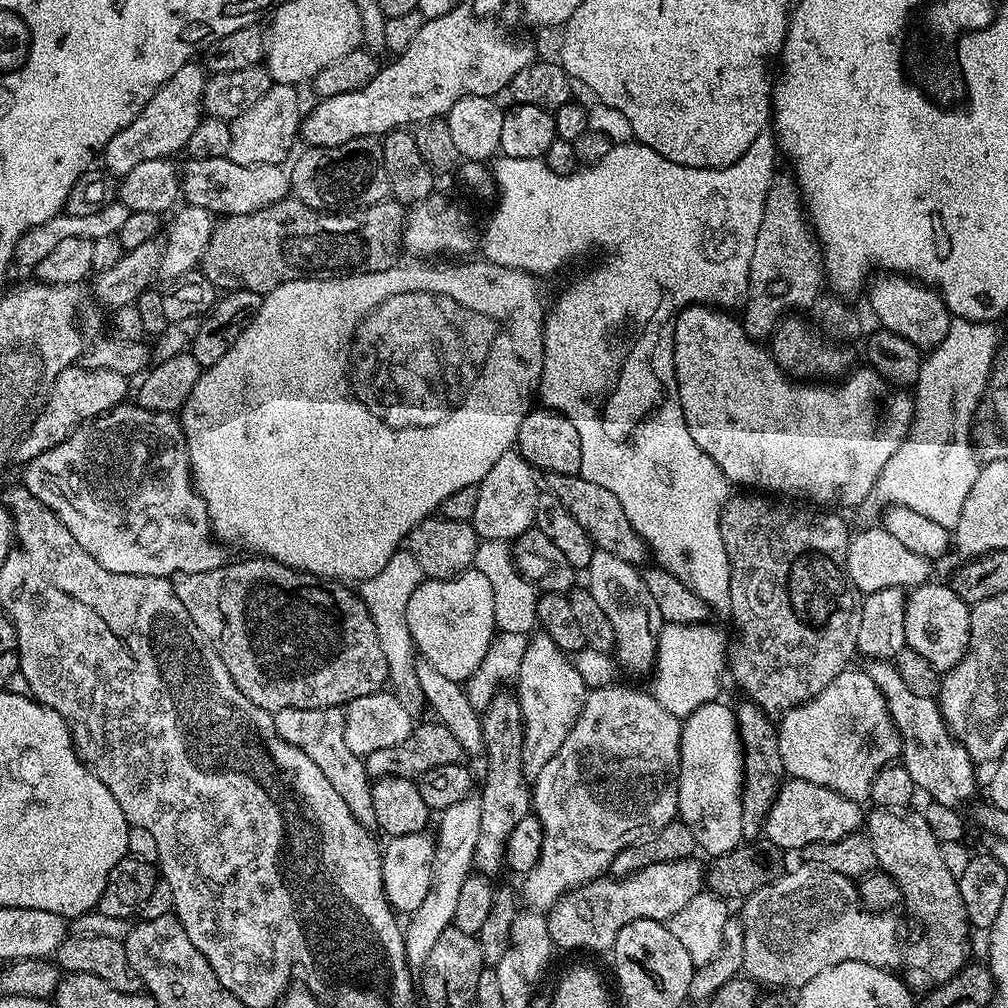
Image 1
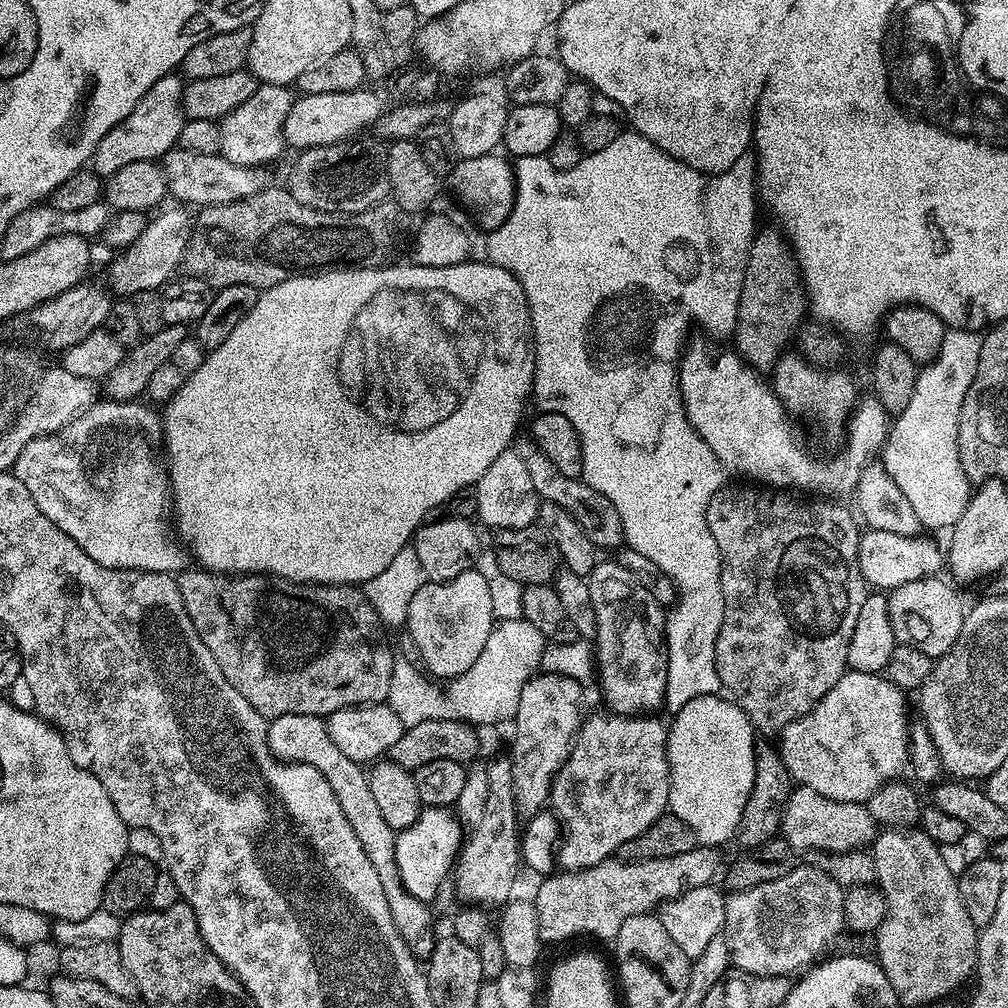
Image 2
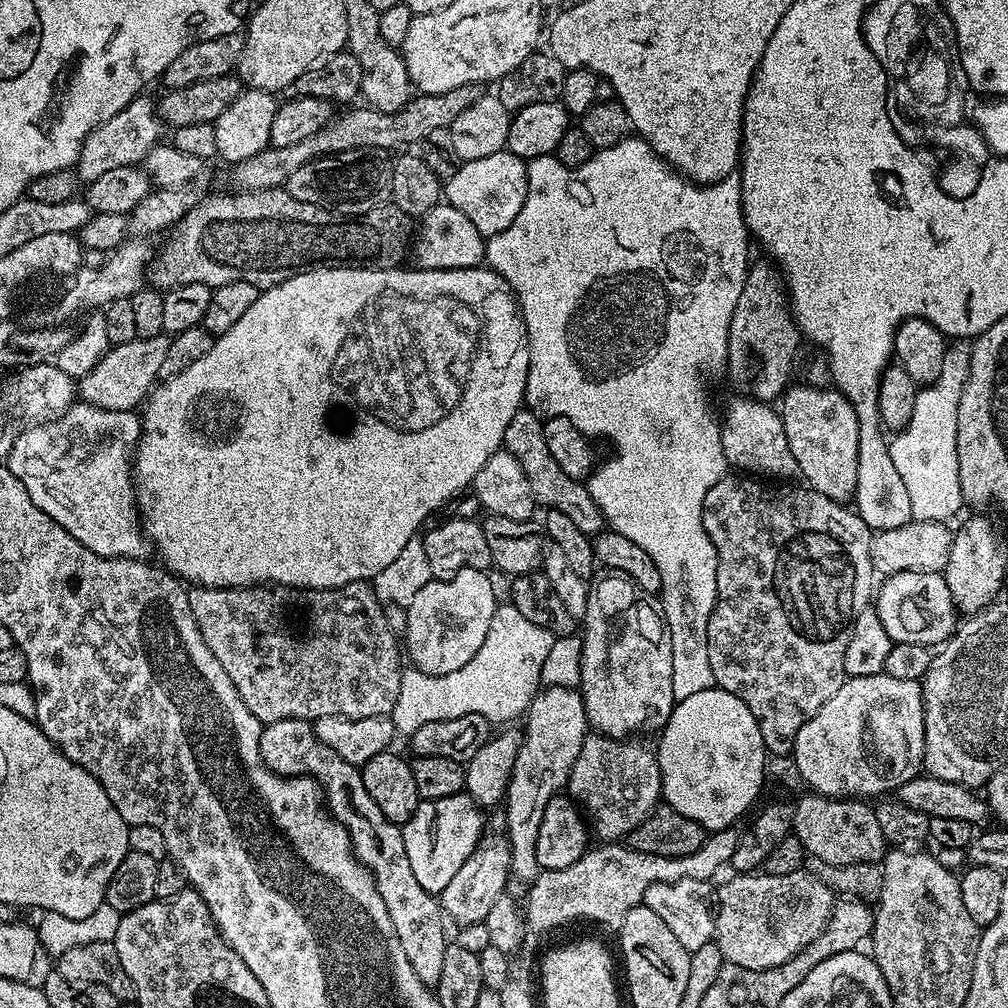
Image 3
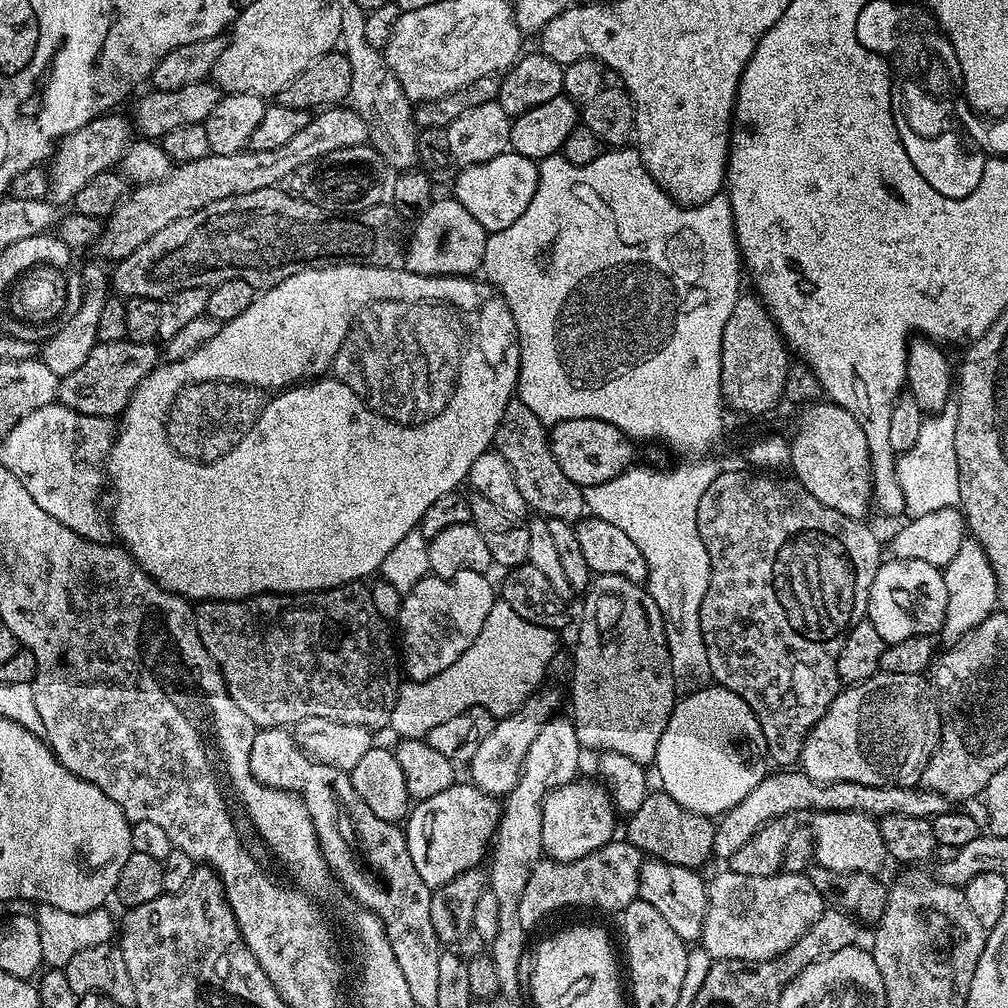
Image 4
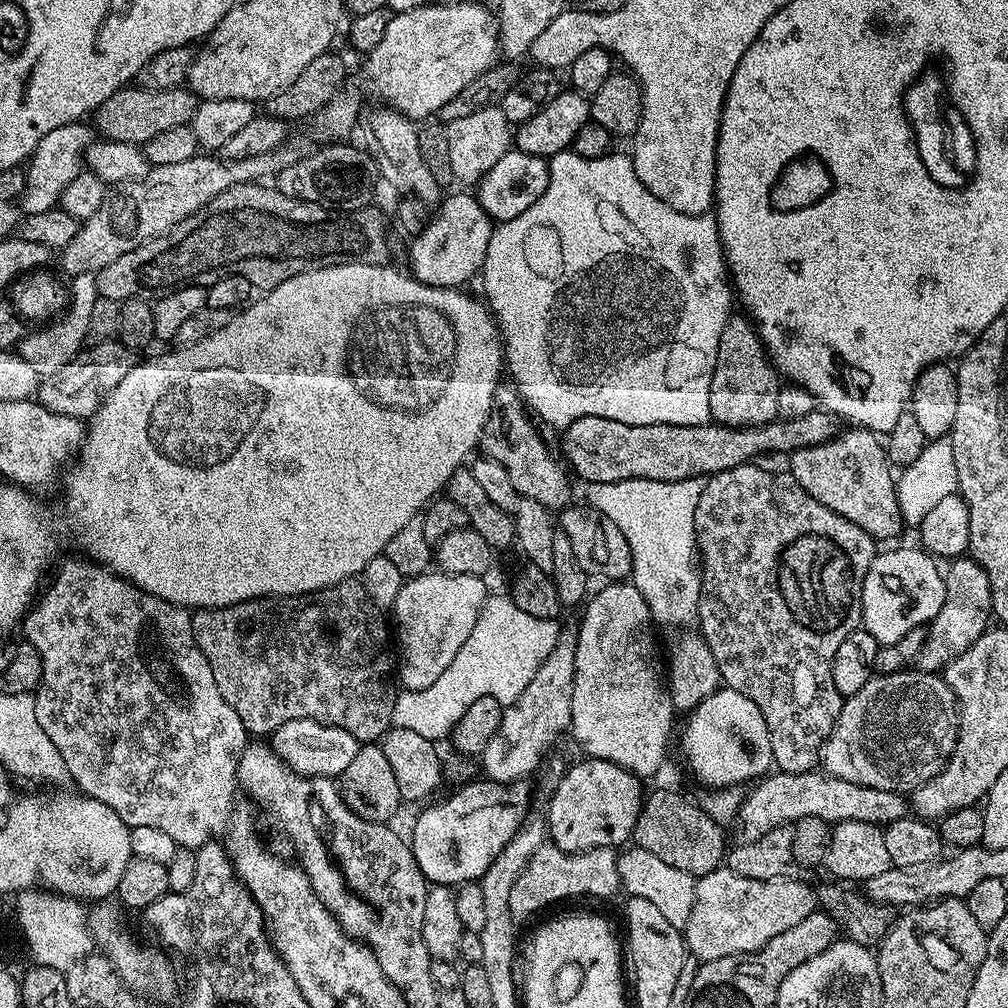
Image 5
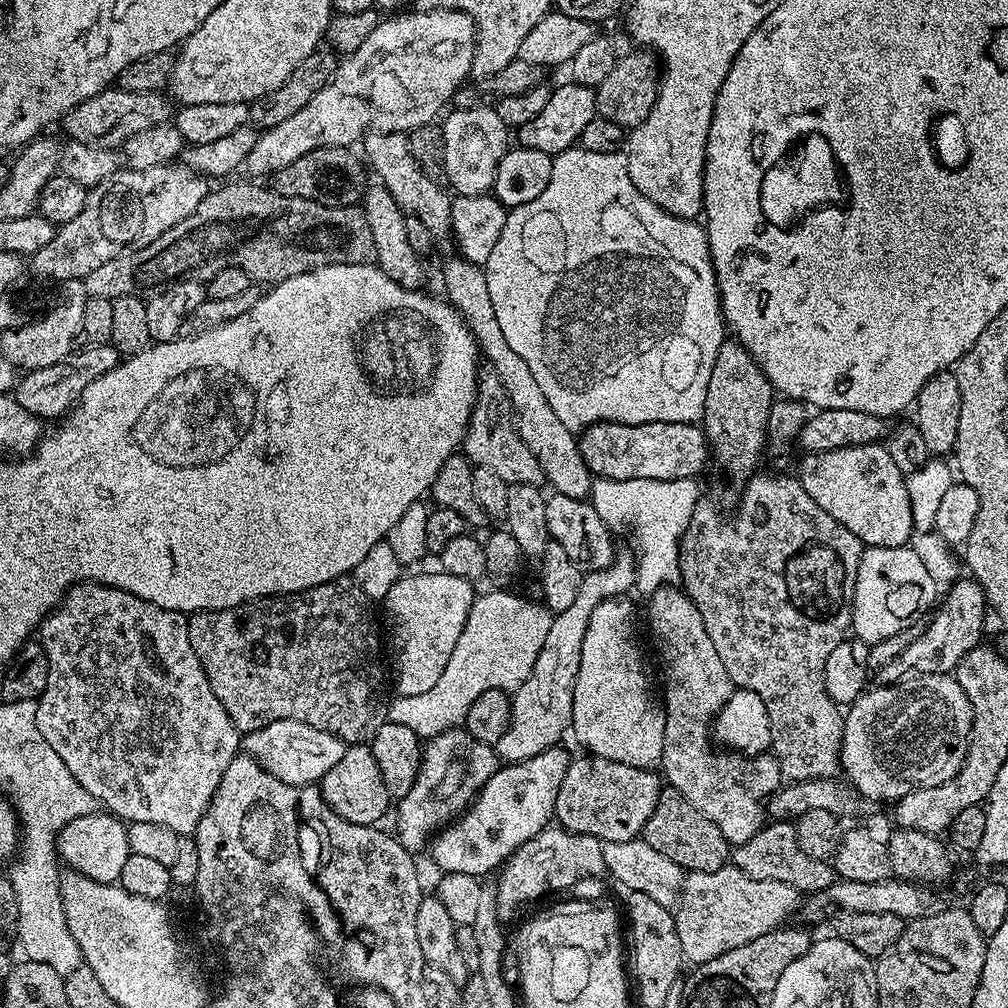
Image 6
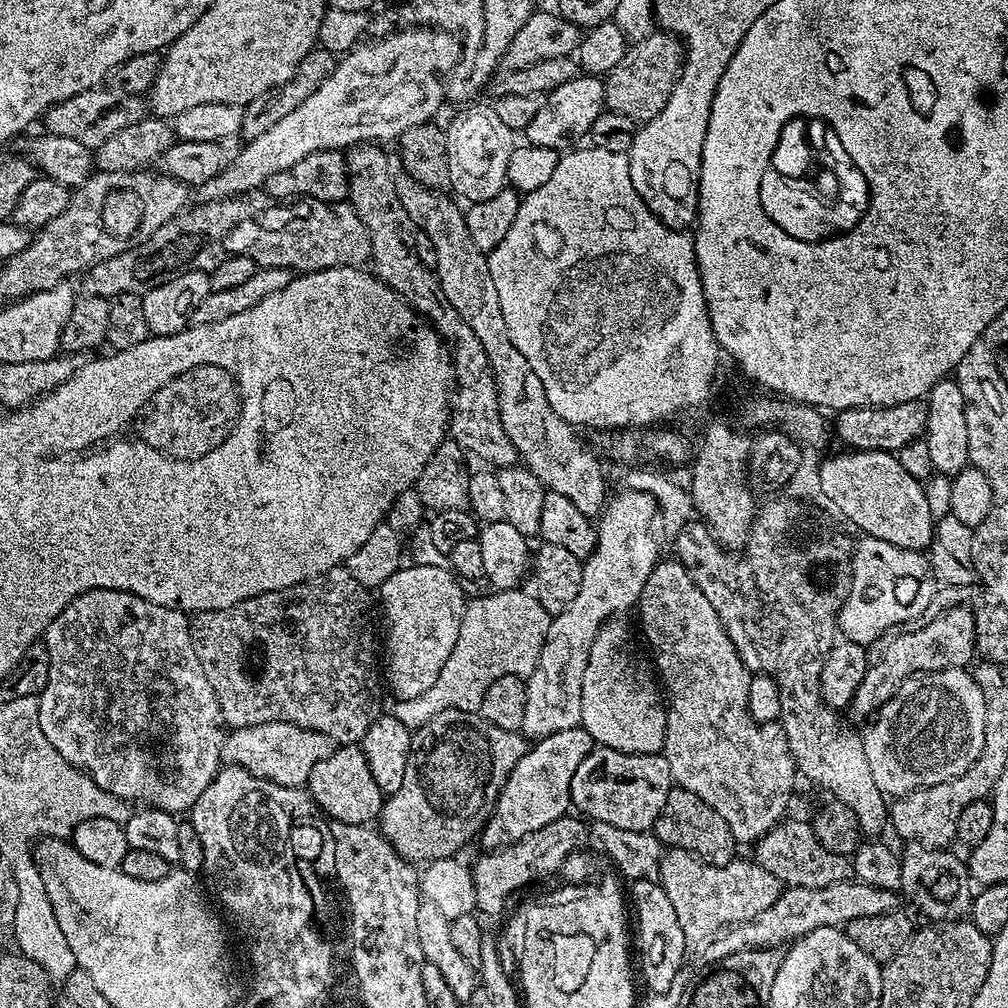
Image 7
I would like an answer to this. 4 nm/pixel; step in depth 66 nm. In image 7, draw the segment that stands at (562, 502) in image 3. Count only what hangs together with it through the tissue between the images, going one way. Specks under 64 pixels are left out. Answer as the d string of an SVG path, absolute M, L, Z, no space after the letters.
M440 312L427 320L450 349L450 369L454 387L450 392L450 415L447 435L458 444L469 457L477 456L481 465L492 470L510 468L517 463L516 447L508 441L506 430L502 430L496 377L488 365L486 350L478 341L474 330L466 326L466 318L457 312Z

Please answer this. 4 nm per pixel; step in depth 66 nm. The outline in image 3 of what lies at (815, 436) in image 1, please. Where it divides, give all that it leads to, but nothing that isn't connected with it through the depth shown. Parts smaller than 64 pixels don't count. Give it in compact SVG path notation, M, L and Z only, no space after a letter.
M736 398L728 404L724 420L720 424L720 441L729 465L733 469L755 474L760 478L788 476L796 472L796 461L792 459L777 409L771 403L751 398Z

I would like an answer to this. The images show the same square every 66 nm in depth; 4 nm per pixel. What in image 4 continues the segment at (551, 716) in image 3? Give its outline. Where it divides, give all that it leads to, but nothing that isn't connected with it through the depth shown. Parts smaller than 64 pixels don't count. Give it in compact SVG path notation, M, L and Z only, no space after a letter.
M553 715L552 719L542 726L538 732L538 738L530 742L530 750L526 750L526 762L522 766L522 774L518 778L518 786L503 801L500 814L500 825L496 829L495 840L492 846L492 862L488 867L489 891L492 892L496 902L498 902L499 928L495 938L490 942L490 955L497 971L498 982L500 983L501 993L508 998L515 997L518 990L518 966L524 954L526 946L526 936L528 929L522 926L518 917L518 905L521 896L529 882L530 874L533 873L534 866L540 864L544 858L544 847L542 846L542 806L546 798L555 788L563 784L569 784L577 775L580 768L580 739L576 733L576 725L572 723L567 715Z

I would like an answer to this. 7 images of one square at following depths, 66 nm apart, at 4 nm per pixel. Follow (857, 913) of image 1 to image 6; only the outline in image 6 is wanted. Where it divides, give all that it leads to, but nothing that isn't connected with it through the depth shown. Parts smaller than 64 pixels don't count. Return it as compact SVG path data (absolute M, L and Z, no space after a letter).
M734 866L713 872L688 872L674 908L681 957L692 966L705 964L718 954L777 931L795 910L796 899L796 889L786 886L786 882L750 878L750 874L742 874Z

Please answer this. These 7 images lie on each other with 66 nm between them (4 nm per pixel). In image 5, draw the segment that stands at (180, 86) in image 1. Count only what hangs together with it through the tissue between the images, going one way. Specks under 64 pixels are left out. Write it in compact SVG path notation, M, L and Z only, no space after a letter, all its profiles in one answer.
M77 122L58 126L58 130L50 130L50 134L46 134L46 138L38 142L26 161L24 189L18 199L21 213L33 216L57 207L62 190L66 190L66 186L70 186L70 182L74 182L74 178L80 175L86 153L94 143L93 129L89 125L88 129L86 125L87 123Z

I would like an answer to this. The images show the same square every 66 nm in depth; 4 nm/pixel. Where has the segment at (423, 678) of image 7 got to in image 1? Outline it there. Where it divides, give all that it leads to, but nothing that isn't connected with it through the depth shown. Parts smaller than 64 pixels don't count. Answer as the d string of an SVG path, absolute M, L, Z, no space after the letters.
M475 570L466 571L449 580L425 579L418 590L410 594L410 602L402 608L415 651L429 659L439 673L459 682L467 682L478 670L478 666L482 666L482 658L486 658L486 650L490 650L492 639L498 632L494 618L494 592L489 579Z

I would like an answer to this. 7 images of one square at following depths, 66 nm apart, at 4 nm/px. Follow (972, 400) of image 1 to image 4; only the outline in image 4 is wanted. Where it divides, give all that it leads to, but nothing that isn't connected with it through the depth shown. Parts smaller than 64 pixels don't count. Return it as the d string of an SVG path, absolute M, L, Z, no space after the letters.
M950 402L939 412L929 415L918 430L918 442L895 457L896 479L905 499L904 512L909 517L934 514L934 510L955 508L960 502L958 490L958 454L954 450L956 405Z

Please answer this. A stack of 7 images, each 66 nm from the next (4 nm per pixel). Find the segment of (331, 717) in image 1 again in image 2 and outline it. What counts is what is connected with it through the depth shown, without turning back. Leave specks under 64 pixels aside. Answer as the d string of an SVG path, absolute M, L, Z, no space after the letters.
M286 714L282 719L273 719L268 725L268 744L272 748L284 748L284 744L288 744L288 748L292 748L292 752L296 752L296 756L304 756L304 764L314 766L323 774L326 782L330 782L330 786L334 790L334 798L338 798L338 806L342 806L342 814L346 814L346 822L350 822L350 826L354 826L354 834L358 834L358 842L362 842L370 862L374 862L374 870L378 870L378 879L382 881L382 890L386 890L386 902L390 906L390 914L394 918L394 926L398 930L398 934L406 942L406 946L412 951L413 956L417 958L431 956L437 942L437 937L432 936L432 912L428 909L431 907L425 901L414 898L404 888L396 861L397 829L391 828L386 822L386 818L382 818L382 810L378 810L374 797L370 795L367 771L350 758L346 758L346 754L342 754L342 750L338 750L338 746L334 744L334 738L330 738L327 723L318 716Z

